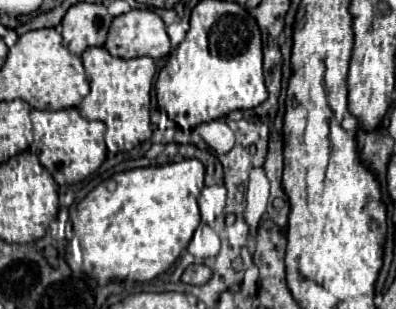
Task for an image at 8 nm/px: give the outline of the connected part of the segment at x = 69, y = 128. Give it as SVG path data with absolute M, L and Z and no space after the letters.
M32 107L29 111L29 119L31 119L33 139L29 141L29 147L25 151L39 154L41 165L55 177L59 185L73 185L83 181L93 171L97 171L99 165L105 161L107 147L103 135L106 126L101 121L87 121L79 115L77 109L37 111Z

